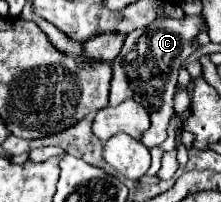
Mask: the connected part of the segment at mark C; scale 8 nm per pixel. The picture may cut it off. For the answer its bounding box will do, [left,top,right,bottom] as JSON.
[110,16,202,146]

